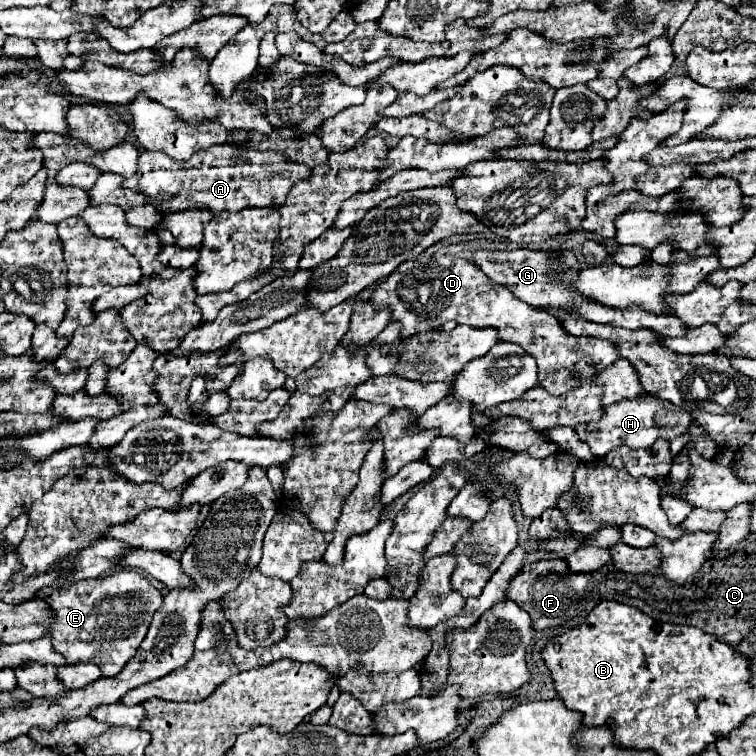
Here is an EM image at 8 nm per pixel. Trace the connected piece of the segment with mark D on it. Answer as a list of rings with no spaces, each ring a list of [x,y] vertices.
[[[435,254],[433,260],[423,260],[423,262],[421,260],[403,262],[389,278],[385,278],[375,288],[375,292],[371,294],[371,302],[377,308],[385,306],[385,308],[393,310],[393,320],[399,320],[403,324],[401,336],[419,334],[419,332],[425,332],[431,328],[439,328],[447,320],[455,320],[457,324],[469,324],[475,328],[485,328],[485,326],[495,328],[499,340],[519,342],[529,354],[535,356],[537,366],[539,366],[539,384],[545,386],[555,396],[565,394],[567,390],[579,386],[579,378],[575,382],[575,376],[571,376],[573,364],[579,358],[591,356],[597,370],[605,370],[619,358],[619,350],[615,350],[613,342],[599,340],[599,338],[587,338],[587,336],[575,338],[573,334],[567,334],[567,330],[563,330],[563,324],[551,312],[531,308],[531,306],[527,306],[527,302],[519,302],[519,298],[515,298],[515,294],[511,294],[511,290],[507,290],[507,286],[499,286],[497,282],[491,282],[491,278],[487,278],[473,262],[467,262],[463,258],[449,256],[449,254]]]

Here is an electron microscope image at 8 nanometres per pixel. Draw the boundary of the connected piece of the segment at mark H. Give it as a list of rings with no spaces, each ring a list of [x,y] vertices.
[[[643,392],[641,396],[637,396],[633,400],[625,400],[625,402],[617,402],[617,404],[607,406],[605,414],[599,422],[581,424],[581,426],[575,428],[575,432],[579,434],[579,440],[587,442],[591,446],[593,454],[601,458],[617,446],[647,448],[655,440],[671,442],[673,438],[687,434],[691,424],[693,424],[693,418],[683,408],[679,408],[679,406],[675,406],[675,404],[663,400],[663,398],[655,398],[653,394]]]

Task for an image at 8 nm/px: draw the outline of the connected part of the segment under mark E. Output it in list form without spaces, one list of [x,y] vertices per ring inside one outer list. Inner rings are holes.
[[[119,570],[103,578],[67,582],[67,586],[45,600],[55,618],[49,628],[53,648],[63,654],[69,664],[93,662],[101,668],[103,676],[115,676],[143,642],[155,610],[163,604],[163,594],[139,572]]]

